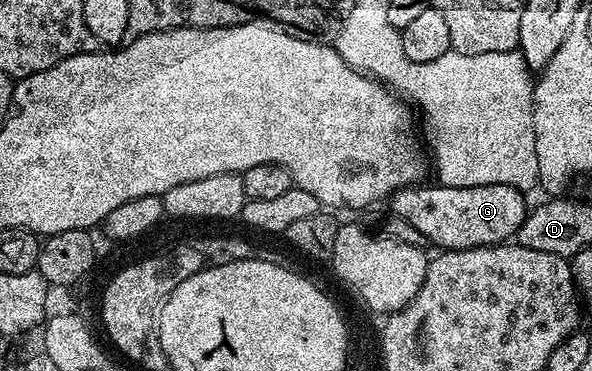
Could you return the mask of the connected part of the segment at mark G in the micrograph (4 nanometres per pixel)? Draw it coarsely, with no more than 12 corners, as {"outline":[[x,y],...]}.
{"outline":[[506,184],[396,191],[391,213],[428,244],[515,239],[529,207]]}

